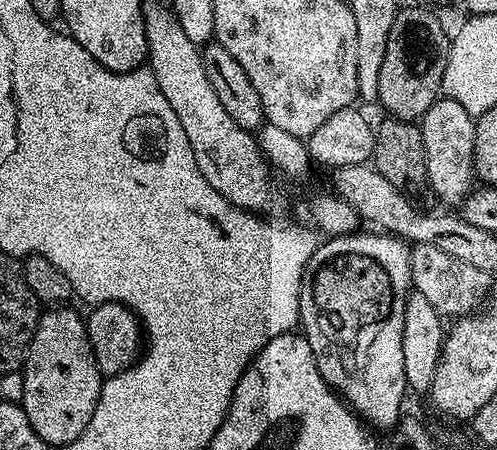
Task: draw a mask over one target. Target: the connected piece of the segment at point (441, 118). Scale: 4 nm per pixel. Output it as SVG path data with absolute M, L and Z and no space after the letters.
M439 98L421 118L420 127L424 138L424 158L428 162L428 182L432 186L435 197L439 201L443 200L443 205L458 206L462 201L474 191L476 187L476 177L474 175L474 147L476 146L476 130L474 129L475 117L460 106L460 102Z

